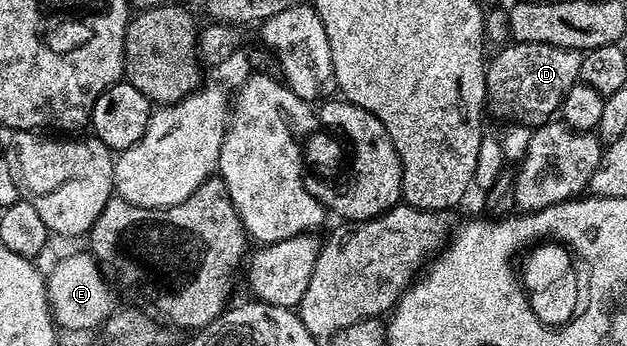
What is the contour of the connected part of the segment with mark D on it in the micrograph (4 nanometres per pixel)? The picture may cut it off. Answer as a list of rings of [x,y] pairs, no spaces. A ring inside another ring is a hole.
[[[510,42],[496,52],[486,66],[488,104],[500,115],[511,116],[510,120],[519,125],[534,126],[543,118],[553,117],[561,109],[568,90],[579,83],[583,53],[575,48]]]

